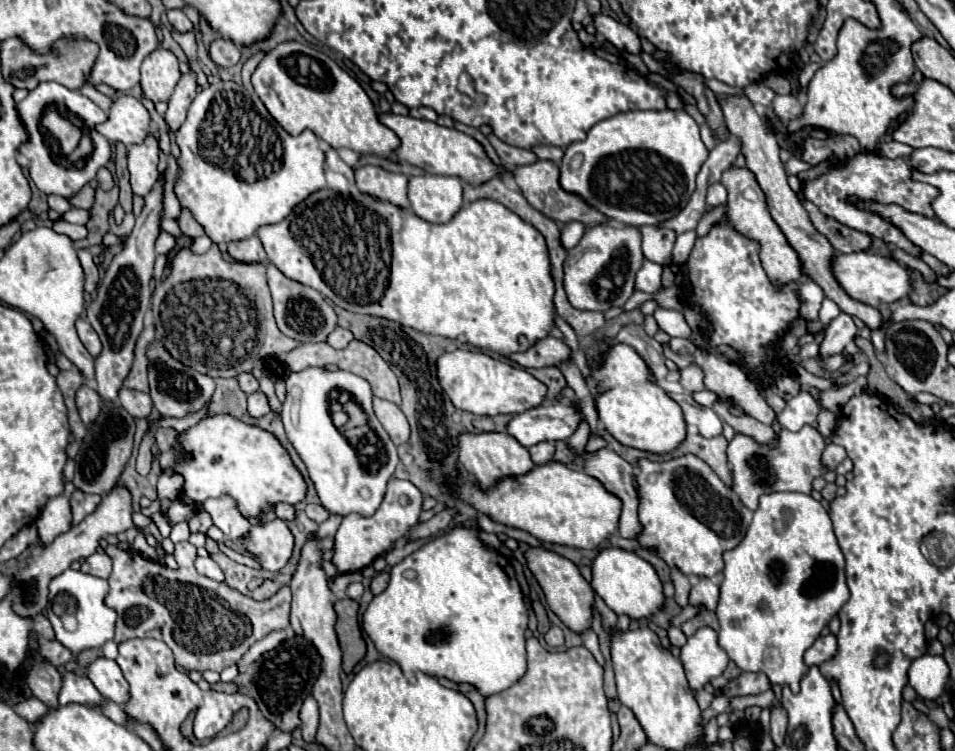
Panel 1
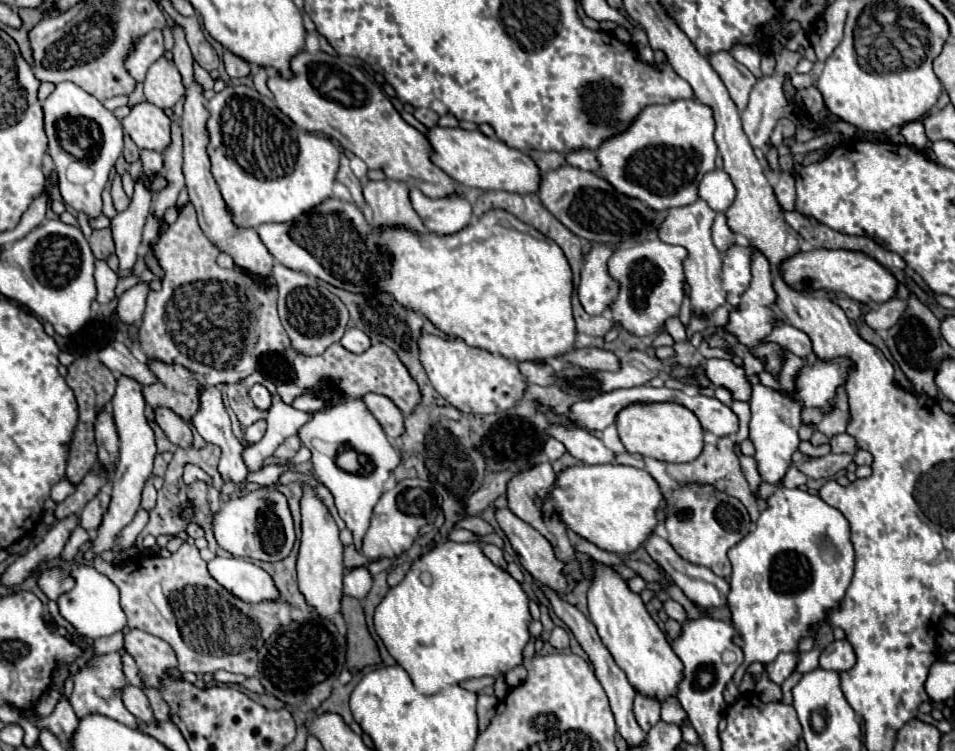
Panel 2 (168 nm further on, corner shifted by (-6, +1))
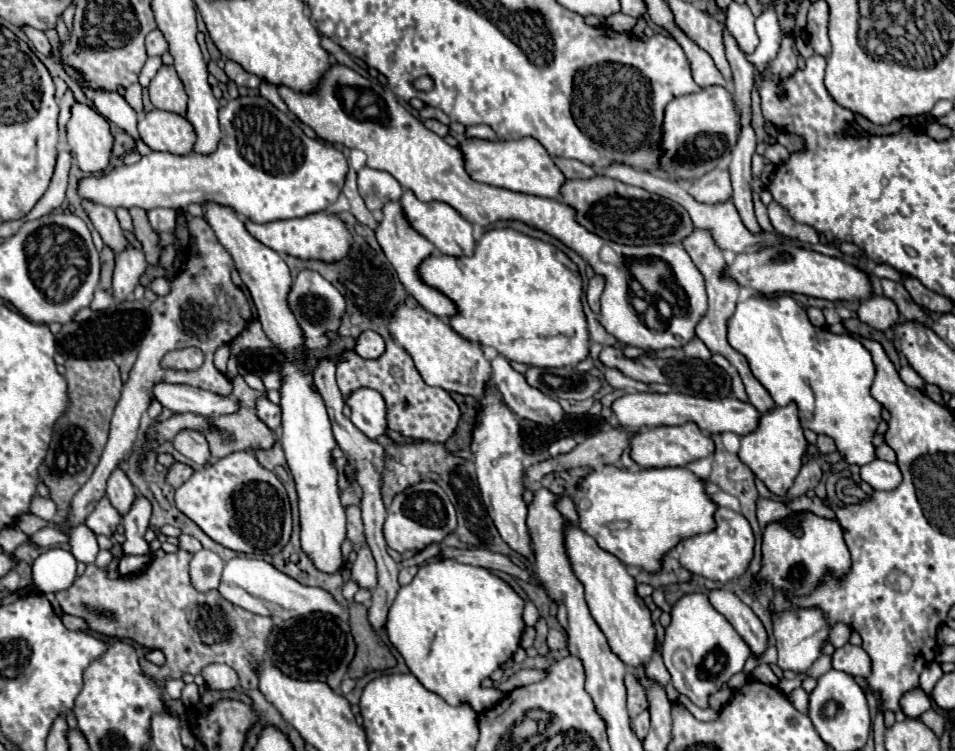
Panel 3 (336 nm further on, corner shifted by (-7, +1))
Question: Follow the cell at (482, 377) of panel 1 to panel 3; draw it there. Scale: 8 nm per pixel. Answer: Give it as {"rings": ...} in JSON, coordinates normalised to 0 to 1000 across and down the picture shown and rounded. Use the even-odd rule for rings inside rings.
{"rings":[[[421,405],[413,415],[408,442],[415,450],[415,455],[427,466],[448,514],[461,514],[467,522],[501,530],[507,527],[507,517],[515,511],[515,485],[507,474],[505,463],[475,442],[467,426],[450,421],[442,407],[427,410],[425,405]]]}

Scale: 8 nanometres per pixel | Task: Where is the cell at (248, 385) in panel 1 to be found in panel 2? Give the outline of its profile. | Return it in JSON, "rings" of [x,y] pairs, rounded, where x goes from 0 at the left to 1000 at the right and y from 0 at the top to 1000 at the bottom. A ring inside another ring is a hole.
{"rings":[[[267,511],[263,519],[261,519],[261,527],[263,527],[263,533],[265,533],[265,538],[271,543],[271,546],[275,546],[275,549],[280,549],[282,543],[284,543],[284,525],[282,525],[282,519],[277,517],[277,514],[273,514],[273,511]]]}

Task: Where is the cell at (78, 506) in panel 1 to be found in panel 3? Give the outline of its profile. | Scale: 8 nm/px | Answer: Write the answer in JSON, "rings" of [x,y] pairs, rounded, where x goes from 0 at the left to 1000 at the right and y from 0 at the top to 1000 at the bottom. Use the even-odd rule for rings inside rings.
{"rings":[[[107,663],[107,666],[101,671],[98,682],[90,690],[88,698],[90,698],[98,711],[117,714],[119,706],[121,706],[121,700],[126,698],[126,690],[128,690],[128,687],[121,682],[121,676],[117,676],[115,666],[113,666],[113,663]]]}

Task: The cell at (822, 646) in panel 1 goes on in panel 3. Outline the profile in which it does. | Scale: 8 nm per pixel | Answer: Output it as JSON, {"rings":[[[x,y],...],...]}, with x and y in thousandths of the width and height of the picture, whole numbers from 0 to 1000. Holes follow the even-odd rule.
{"rings":[[[886,858],[871,871],[871,889],[888,895],[890,900],[909,900],[911,887],[911,874],[901,860]]]}

